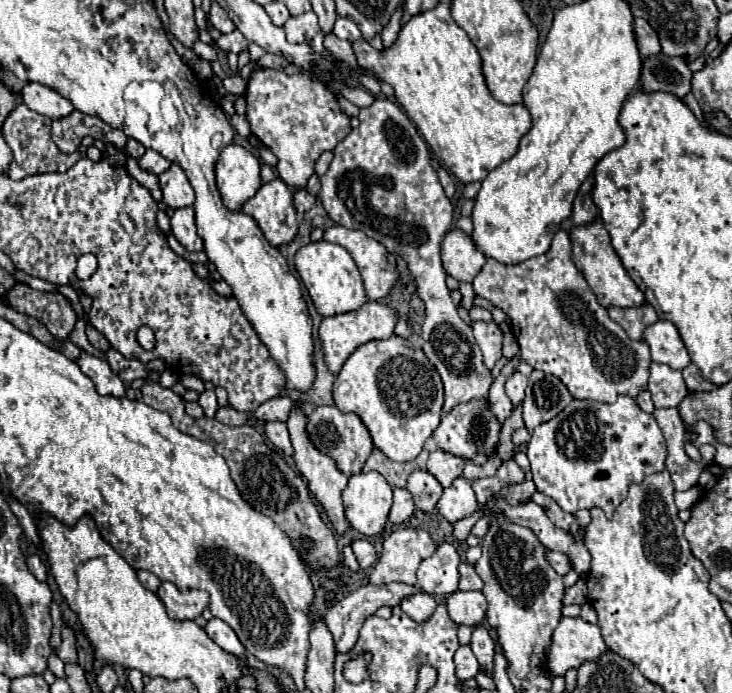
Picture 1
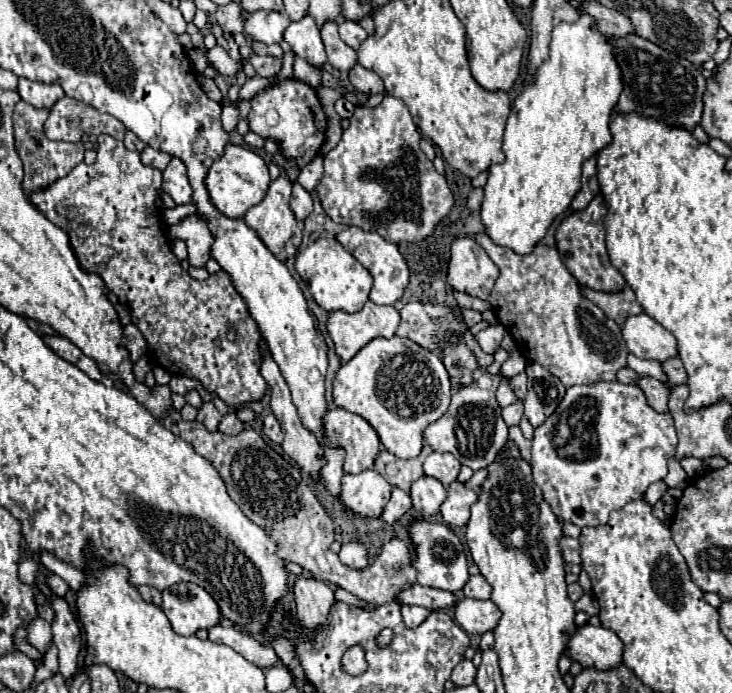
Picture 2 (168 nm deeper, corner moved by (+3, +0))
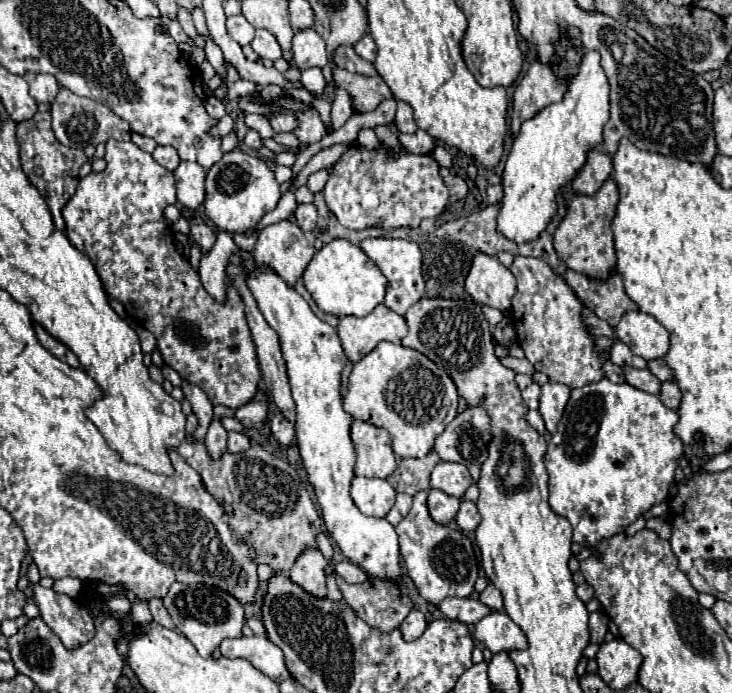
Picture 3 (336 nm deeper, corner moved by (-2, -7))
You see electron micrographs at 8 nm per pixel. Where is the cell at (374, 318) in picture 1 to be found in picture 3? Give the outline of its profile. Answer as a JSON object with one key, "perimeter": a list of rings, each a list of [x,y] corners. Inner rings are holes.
{"perimeter":[[[377,305],[367,317],[341,317],[337,333],[347,359],[357,363],[381,341],[401,343],[407,335],[407,323],[405,317],[393,313],[385,305]]]}

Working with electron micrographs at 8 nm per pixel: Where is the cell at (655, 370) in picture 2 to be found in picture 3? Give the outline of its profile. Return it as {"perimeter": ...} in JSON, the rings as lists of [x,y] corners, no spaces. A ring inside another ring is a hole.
{"perimeter":[[[617,341],[613,347],[611,347],[611,361],[621,365],[621,367],[635,367],[635,369],[647,369],[647,361],[643,357],[637,357],[631,353],[631,349]]]}

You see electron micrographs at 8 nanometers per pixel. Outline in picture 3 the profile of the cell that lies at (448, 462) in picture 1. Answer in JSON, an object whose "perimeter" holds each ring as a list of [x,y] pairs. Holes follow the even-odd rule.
{"perimeter":[[[441,461],[435,465],[431,473],[431,487],[445,491],[447,495],[453,497],[463,497],[465,489],[471,485],[471,475],[463,463],[447,463]]]}

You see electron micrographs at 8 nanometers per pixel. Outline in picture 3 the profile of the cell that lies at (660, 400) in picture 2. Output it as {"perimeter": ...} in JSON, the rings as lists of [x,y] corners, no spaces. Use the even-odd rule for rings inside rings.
{"perimeter":[[[623,367],[625,371],[625,379],[629,385],[645,391],[645,393],[653,393],[653,395],[659,395],[659,387],[661,387],[661,381],[655,379],[655,375],[651,375],[651,371],[647,369],[633,369],[633,367]]]}

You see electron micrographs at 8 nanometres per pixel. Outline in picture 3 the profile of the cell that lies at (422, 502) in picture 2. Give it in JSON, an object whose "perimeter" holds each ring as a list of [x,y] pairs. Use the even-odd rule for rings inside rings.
{"perimeter":[[[431,489],[429,491],[429,499],[427,499],[427,507],[429,507],[429,515],[433,517],[435,523],[447,525],[449,521],[455,519],[457,511],[459,511],[459,503],[461,499],[451,497],[439,489]]]}

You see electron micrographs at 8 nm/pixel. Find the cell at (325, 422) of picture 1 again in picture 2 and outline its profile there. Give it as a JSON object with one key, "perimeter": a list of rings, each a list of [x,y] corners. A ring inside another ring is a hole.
{"perimeter":[[[334,408],[328,410],[324,428],[328,444],[342,446],[346,450],[344,472],[358,474],[374,466],[374,460],[380,452],[380,438],[362,416],[344,408]]]}

